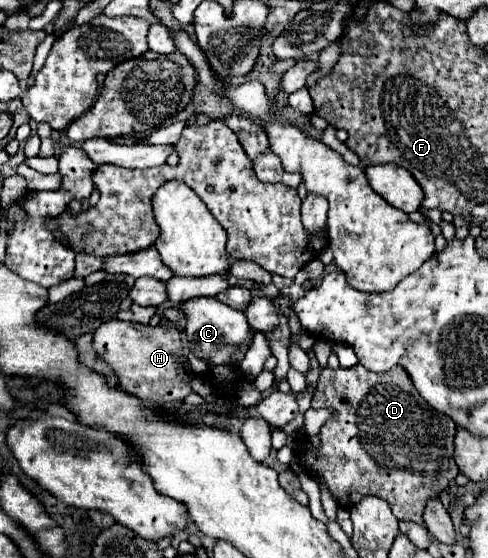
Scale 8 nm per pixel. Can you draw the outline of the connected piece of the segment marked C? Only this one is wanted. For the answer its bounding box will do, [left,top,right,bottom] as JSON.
[178,298,252,364]

